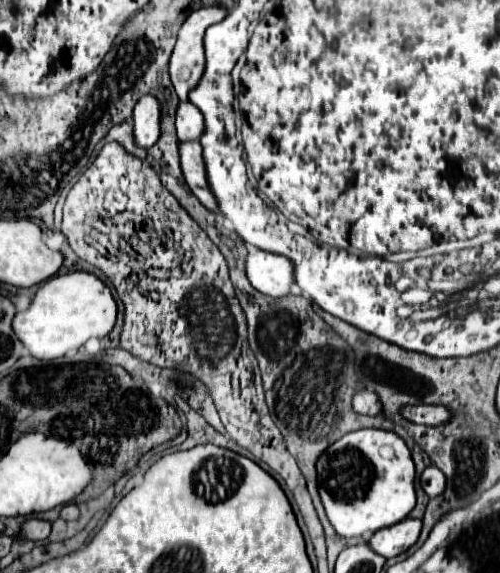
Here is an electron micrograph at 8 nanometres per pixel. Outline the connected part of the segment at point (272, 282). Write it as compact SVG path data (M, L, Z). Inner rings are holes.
M260 249L248 251L246 277L256 291L272 297L288 295L290 285L294 283L292 263L282 255Z

